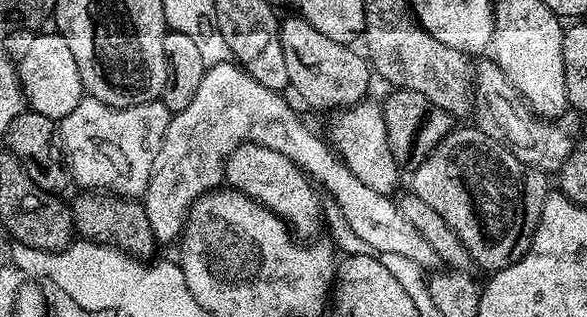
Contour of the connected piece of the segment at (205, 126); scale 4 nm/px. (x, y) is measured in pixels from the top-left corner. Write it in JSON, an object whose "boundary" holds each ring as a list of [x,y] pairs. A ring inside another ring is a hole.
{"boundary":[[[233,61],[221,62],[207,69],[206,75],[200,80],[200,88],[196,88],[196,96],[192,96],[192,104],[188,104],[188,108],[177,111],[171,117],[168,132],[164,132],[160,152],[154,161],[154,171],[144,195],[144,205],[148,224],[152,224],[155,243],[177,243],[181,239],[194,202],[223,185],[228,156],[243,142],[251,142],[257,146],[272,148],[272,152],[280,152],[288,156],[288,160],[298,165],[303,174],[313,179],[323,191],[326,189],[334,197],[331,198],[333,203],[338,205],[346,220],[346,230],[354,233],[366,245],[363,247],[378,254],[396,252],[396,256],[404,256],[407,260],[412,260],[412,264],[420,264],[424,272],[437,271],[440,263],[435,249],[428,244],[428,240],[424,240],[424,236],[420,236],[420,232],[416,232],[415,226],[409,220],[404,220],[397,201],[389,194],[372,192],[368,184],[356,180],[354,173],[347,168],[331,145],[324,138],[323,140],[317,138],[302,123],[301,116],[282,97],[279,91],[264,88],[264,84],[252,80],[252,76]]]}

